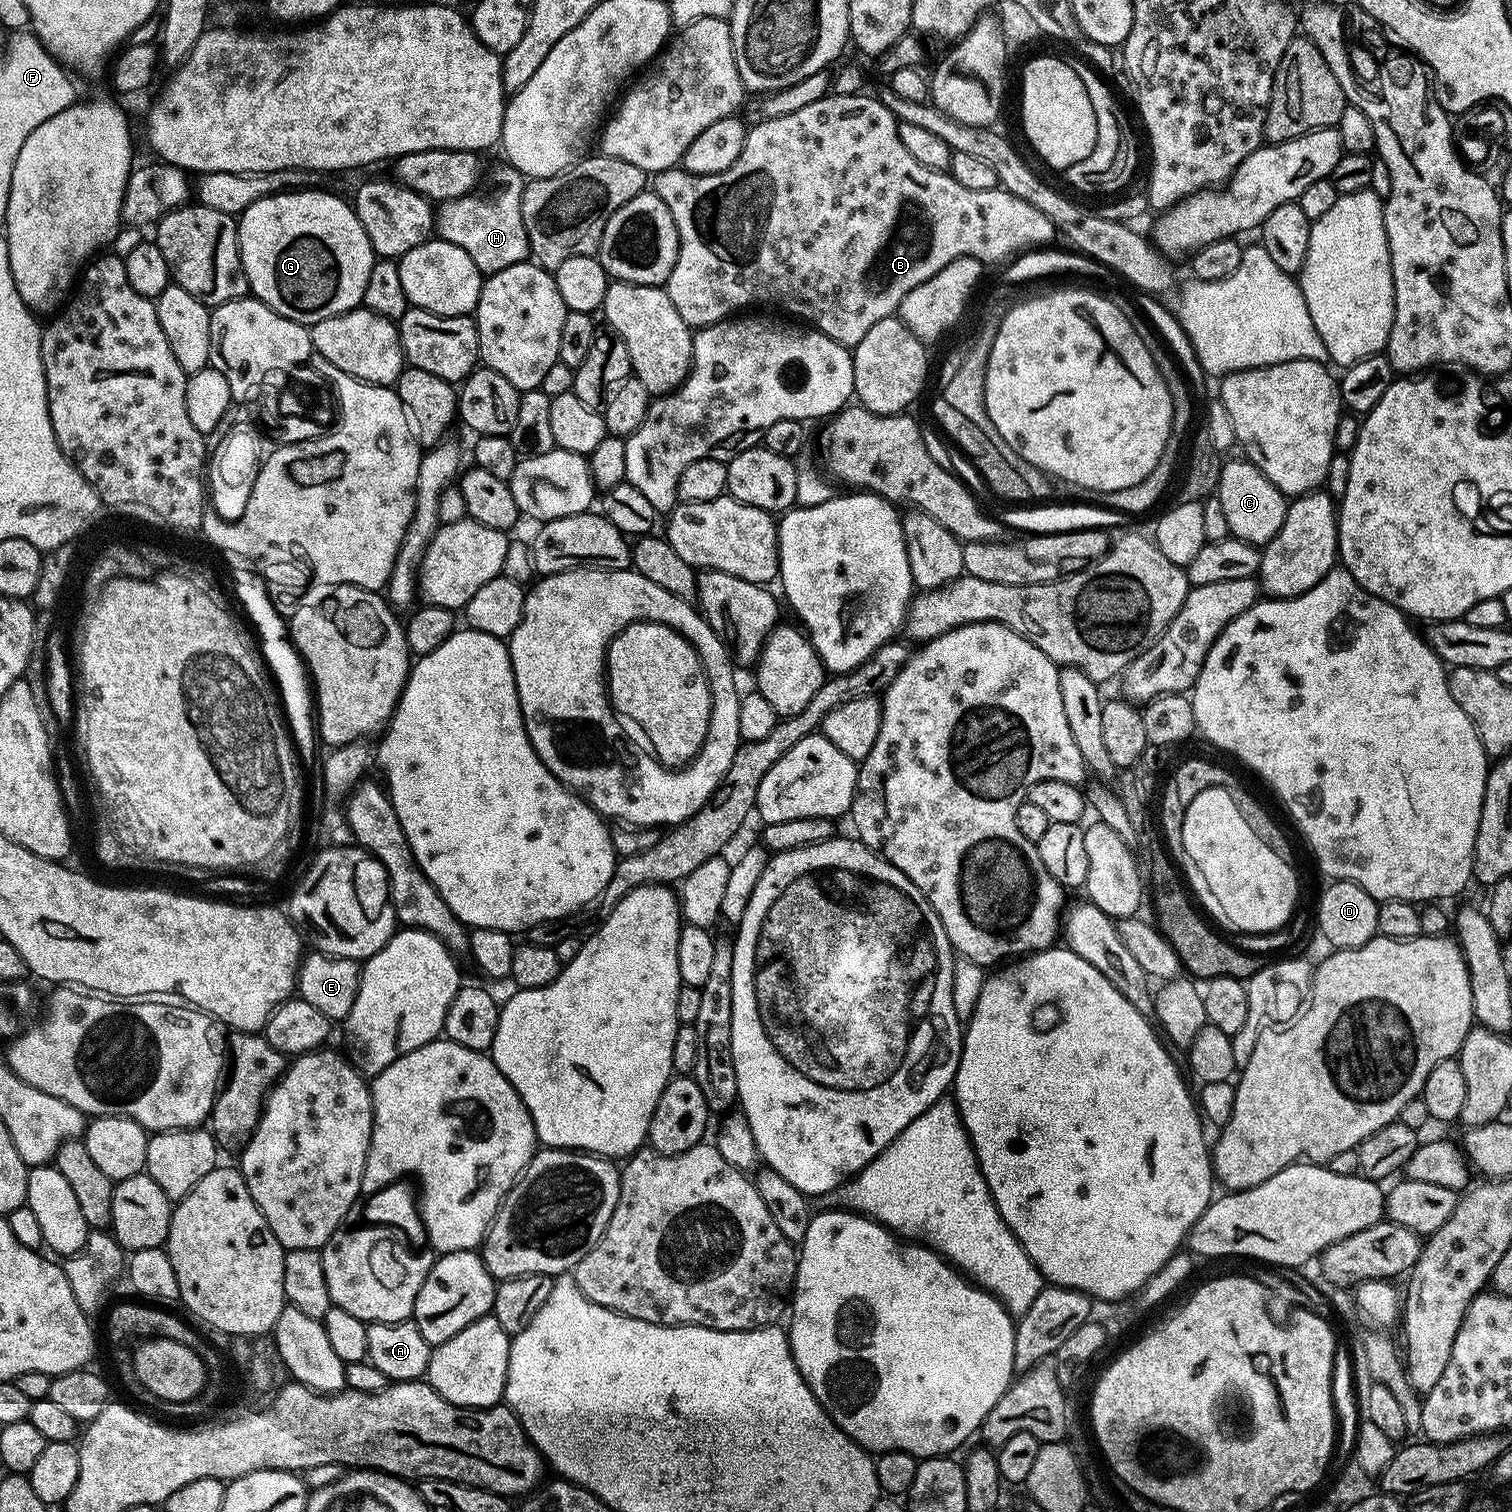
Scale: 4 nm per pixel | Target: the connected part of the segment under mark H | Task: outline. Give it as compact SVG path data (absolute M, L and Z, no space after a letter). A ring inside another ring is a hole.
M503 167L494 169L489 176L487 173L486 179L473 192L466 193L462 198L443 201L434 212L435 231L439 239L454 242L454 246L462 246L462 250L466 250L466 254L474 258L481 274L491 274L498 270L506 270L506 266L523 264L530 256L526 226L522 222L522 194L526 180L517 168Z

